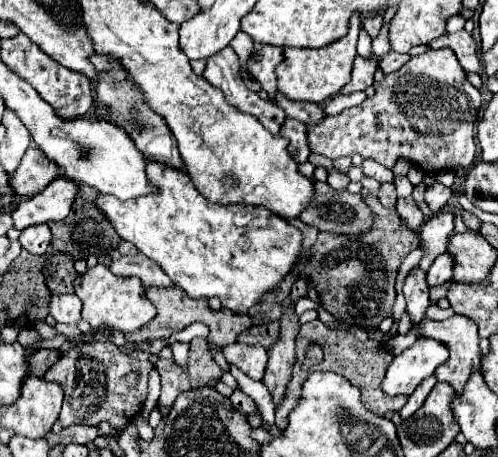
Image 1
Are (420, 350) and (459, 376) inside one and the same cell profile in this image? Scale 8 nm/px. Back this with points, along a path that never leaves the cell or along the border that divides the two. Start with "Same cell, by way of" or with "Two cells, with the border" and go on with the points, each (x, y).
Two cells, with the border (420, 336), (442, 341), (449, 348), (449, 358), (445, 363), (437, 367), (434, 376)

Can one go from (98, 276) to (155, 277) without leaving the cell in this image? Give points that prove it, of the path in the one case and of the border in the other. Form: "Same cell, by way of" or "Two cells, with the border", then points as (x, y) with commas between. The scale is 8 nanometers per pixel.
Two cells, with the border (109, 266), (109, 269), (115, 275), (120, 275), (123, 277), (138, 277), (146, 290)

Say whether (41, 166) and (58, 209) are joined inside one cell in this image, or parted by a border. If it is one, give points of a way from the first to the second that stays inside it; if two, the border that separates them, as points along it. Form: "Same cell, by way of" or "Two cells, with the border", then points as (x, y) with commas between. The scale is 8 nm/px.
Two cells, with the border (23, 199), (31, 198), (37, 195), (37, 193), (41, 193), (51, 181), (54, 181), (61, 174)

